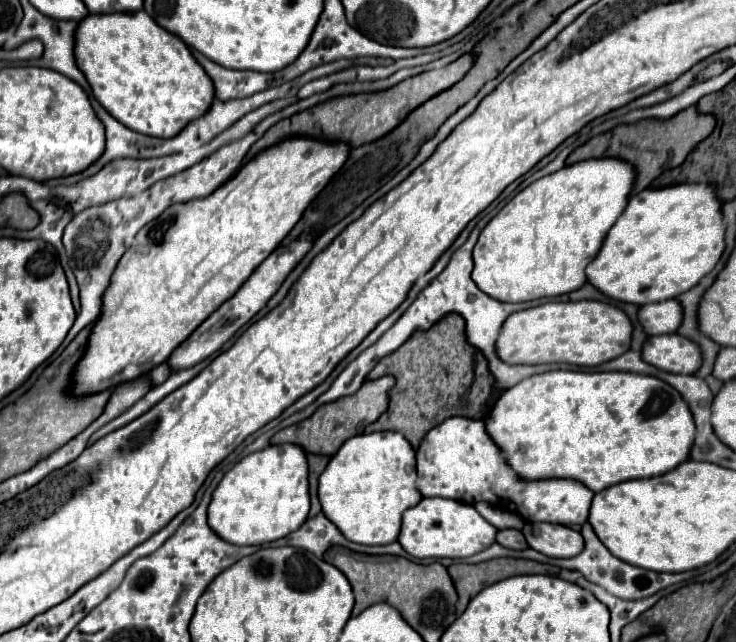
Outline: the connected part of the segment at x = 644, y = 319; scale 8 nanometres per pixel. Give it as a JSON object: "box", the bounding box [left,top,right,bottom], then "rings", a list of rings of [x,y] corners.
{"box":[638,300,682,336],"rings":[[[678,300],[642,306],[638,310],[638,322],[648,336],[672,334],[682,322],[682,306]]]}

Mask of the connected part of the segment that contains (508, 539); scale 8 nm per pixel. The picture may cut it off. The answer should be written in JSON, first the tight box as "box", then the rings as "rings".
{"box":[496,528,526,550],"rings":[[[508,528],[508,530],[498,530],[496,534],[496,542],[504,548],[512,548],[512,550],[524,550],[526,548],[526,540],[522,536],[520,530]]]}

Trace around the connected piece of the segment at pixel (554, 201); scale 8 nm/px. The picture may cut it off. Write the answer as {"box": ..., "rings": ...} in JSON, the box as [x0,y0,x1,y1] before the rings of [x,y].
{"box":[474,158,632,302],"rings":[[[616,158],[584,160],[532,182],[480,232],[474,246],[474,284],[502,302],[554,298],[582,288],[586,266],[624,212],[632,184],[632,166]]]}

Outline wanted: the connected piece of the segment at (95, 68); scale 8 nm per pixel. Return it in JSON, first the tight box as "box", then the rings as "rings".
{"box":[76,10,214,138],"rings":[[[144,10],[120,14],[88,14],[76,28],[76,66],[86,74],[94,98],[124,126],[158,138],[176,136],[190,120],[200,118],[214,100],[214,88],[188,46],[168,30],[160,28]]]}

